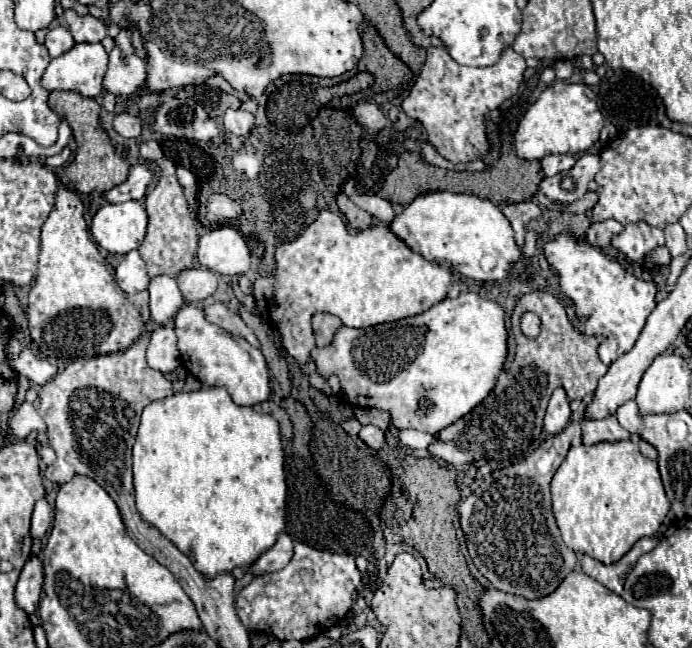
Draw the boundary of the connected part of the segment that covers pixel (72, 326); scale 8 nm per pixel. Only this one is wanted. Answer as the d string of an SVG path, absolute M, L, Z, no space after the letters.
M57 191L55 207L41 229L39 273L35 285L29 291L27 321L31 339L43 355L55 359L95 357L123 351L145 331L145 325L149 321L149 291L127 295L117 287L113 279L113 265L99 253L97 243L91 239L83 213L85 207L75 191Z

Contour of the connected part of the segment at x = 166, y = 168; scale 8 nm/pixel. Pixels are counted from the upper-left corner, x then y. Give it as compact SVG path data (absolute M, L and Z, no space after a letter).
M149 141L141 145L141 159L155 161L161 167L161 177L157 179L157 185L153 191L145 197L145 209L149 213L149 227L147 237L138 248L142 259L147 265L149 279L155 279L157 275L169 275L177 277L181 271L193 267L193 259L197 253L197 229L193 225L193 219L187 209L187 201L183 195L183 187L179 185L175 177L175 163L165 159L161 153L161 147L157 141Z

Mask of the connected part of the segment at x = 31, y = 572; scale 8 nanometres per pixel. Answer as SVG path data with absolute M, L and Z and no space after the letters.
M31 555L29 561L25 563L25 567L19 575L17 587L15 587L17 605L23 611L33 613L37 609L41 589L43 589L43 565L41 565L41 559L37 555Z

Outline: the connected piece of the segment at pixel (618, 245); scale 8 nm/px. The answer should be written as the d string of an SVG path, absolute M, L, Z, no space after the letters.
M645 221L627 223L625 229L611 239L611 247L623 253L629 261L639 263L649 257L657 247L665 245L665 235L659 227L651 227Z

